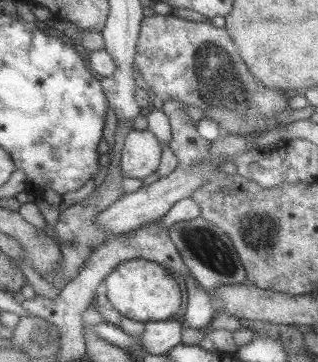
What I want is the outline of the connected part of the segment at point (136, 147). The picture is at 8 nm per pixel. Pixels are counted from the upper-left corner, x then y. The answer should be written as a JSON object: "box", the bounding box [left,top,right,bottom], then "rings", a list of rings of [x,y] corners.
{"box":[119,130,162,180],"rings":[[[131,130],[119,154],[120,175],[142,180],[154,173],[159,167],[162,149],[162,143],[150,131]]]}

